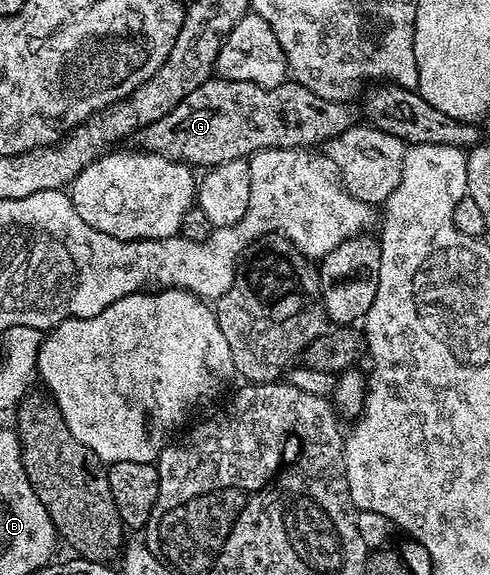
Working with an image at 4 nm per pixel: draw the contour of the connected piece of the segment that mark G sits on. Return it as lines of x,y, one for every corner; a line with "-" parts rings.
213,78
186,94
170,114
139,129
139,147
145,153
207,170
215,164
251,157
253,152
266,148
323,145
353,127
352,112
346,105
322,98
295,82
263,88
254,82

